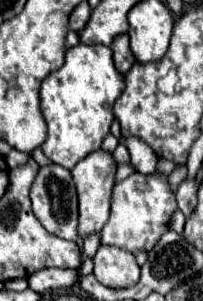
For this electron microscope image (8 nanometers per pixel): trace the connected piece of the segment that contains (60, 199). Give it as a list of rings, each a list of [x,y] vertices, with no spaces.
[[[51,164],[43,166],[31,186],[31,202],[33,202],[33,212],[39,218],[39,222],[55,236],[65,238],[65,240],[79,240],[77,234],[77,224],[79,224],[79,212],[77,212],[77,194],[75,194],[75,184],[71,180],[71,172]]]

